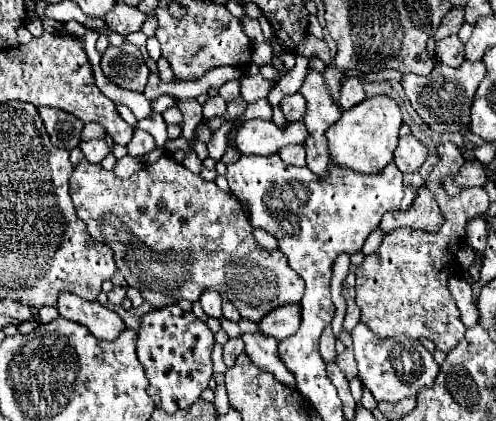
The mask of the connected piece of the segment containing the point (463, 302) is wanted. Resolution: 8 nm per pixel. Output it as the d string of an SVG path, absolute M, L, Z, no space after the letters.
M451 276L449 278L449 292L461 312L461 320L465 326L473 326L475 324L475 316L477 310L473 306L473 294L471 294L471 286L467 284L467 280L463 276Z

